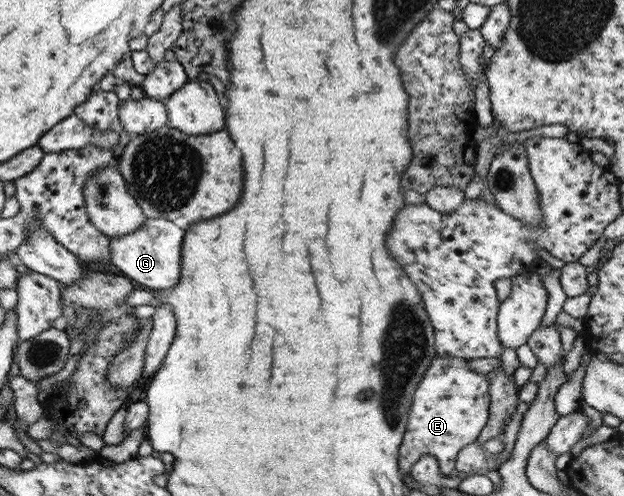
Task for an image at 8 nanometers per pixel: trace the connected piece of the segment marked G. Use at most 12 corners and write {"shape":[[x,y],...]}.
{"shape":[[164,218],[110,236],[110,262],[136,287],[171,289],[183,230]]}

